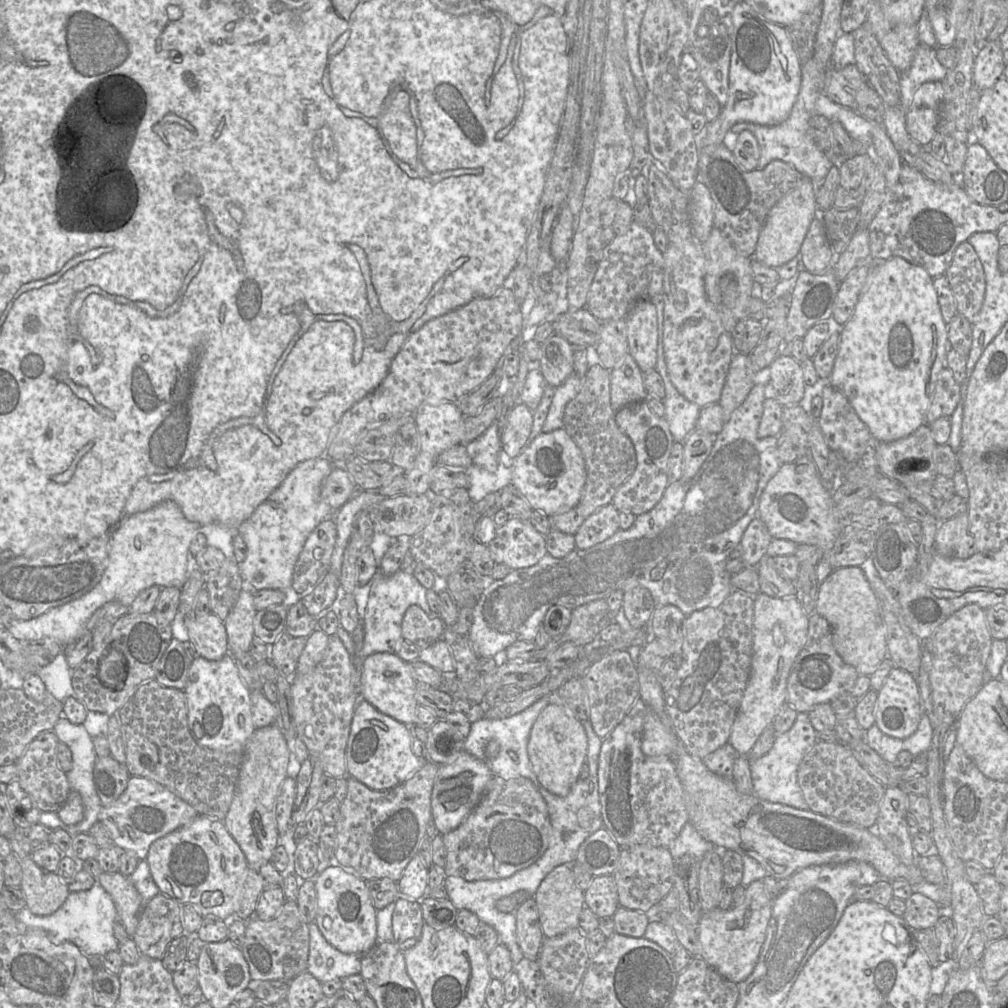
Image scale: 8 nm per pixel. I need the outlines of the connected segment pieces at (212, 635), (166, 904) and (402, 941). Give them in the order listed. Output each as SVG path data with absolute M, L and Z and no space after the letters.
M190 613L185 617L185 627L198 656L219 661L229 653L224 622L214 613L203 617Z
M159 893L158 895L156 895L155 897L150 899L147 903L144 904L139 917L139 922L136 931L132 936L132 939L135 942L136 946L138 947L142 956L146 956L152 959L162 959L168 945L175 938L185 933L182 924L182 914L181 914L182 905L185 904L179 904L177 901L163 893Z
M399 896L392 913L393 943L404 952L417 943L423 925L420 901Z

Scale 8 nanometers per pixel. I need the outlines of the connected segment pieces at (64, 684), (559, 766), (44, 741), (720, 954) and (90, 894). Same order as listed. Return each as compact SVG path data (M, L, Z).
M60 653L51 663L37 669L36 674L44 682L46 690L57 700L64 702L66 698L74 696L73 670L67 664L65 653Z
M561 703L548 705L535 721L527 752L532 770L540 784L550 793L565 797L580 779L587 756L588 740L583 724Z
M53 730L44 731L28 745L23 755L15 762L21 787L42 812L58 812L71 792L66 773L58 764L56 753L58 743L59 739Z
M762 880L753 881L745 889L739 906L728 911L715 908L703 912L697 925L699 957L723 978L740 983L748 978L758 961L771 917L772 903L765 892Z
M98 883L86 891L70 892L64 904L53 914L34 915L26 907L15 913L16 919L28 928L45 931L54 944L71 942L87 957L104 957L118 950L119 942L114 936L114 924L118 912L112 897Z

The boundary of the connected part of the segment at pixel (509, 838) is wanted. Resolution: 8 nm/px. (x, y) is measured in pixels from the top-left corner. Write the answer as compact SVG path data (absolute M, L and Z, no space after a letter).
M493 777L476 807L454 830L442 835L446 850L446 876L461 877L466 881L507 878L529 867L547 850L551 836L548 808L542 795L527 778L504 780Z

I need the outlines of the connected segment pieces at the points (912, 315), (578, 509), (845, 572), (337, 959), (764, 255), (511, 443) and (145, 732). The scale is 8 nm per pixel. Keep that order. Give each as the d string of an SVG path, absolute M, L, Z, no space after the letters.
M895 256L884 261L873 261L866 284L862 289L858 302L848 322L840 328L839 349L834 367L828 379L818 379L812 386L805 385L805 393L800 405L810 415L811 402L814 397L821 396L825 386L831 385L840 390L848 399L859 418L867 425L873 440L891 442L910 435L919 426L926 423L926 413L930 405L932 394L940 374L946 367L946 353L950 349L947 338L947 324L944 322L937 294L933 286L933 278L921 266L912 264L902 257Z
M600 363L591 366L583 386L566 407L564 429L582 451L586 466L586 483L579 503L571 510L549 517L551 530L575 535L584 521L603 506L612 503L619 487L634 473L637 457L630 438L617 426L611 406L611 373Z
M842 567L833 570L819 586L815 612L828 621L832 628L836 651L859 675L870 676L888 656L887 629L877 596L862 567Z
M314 921L308 924L308 930L309 953L306 971L319 982L343 979L360 973L361 955L346 954L335 949L323 937Z
M803 176L801 181L770 210L759 234L753 259L764 266L777 268L796 257L811 221L819 216L816 204L817 184Z
M518 404L510 413L502 434L502 450L515 459L524 450L532 432L532 412L525 404Z
M156 679L141 684L118 710L118 717L130 776L154 780L190 804L198 815L224 820L235 794L244 748L220 751L200 746L188 728L185 692L162 686Z

